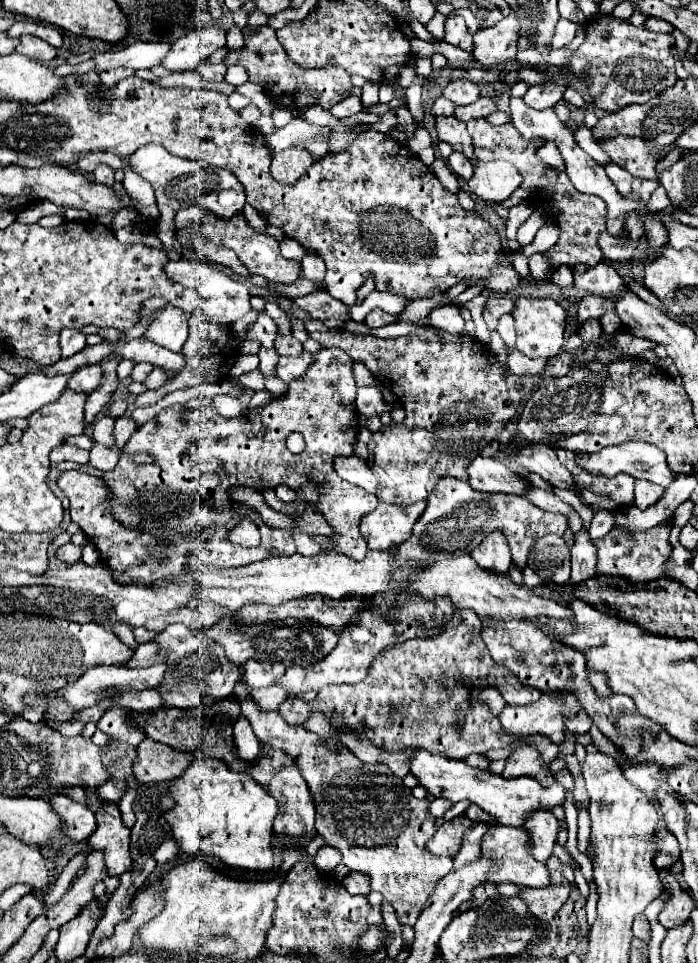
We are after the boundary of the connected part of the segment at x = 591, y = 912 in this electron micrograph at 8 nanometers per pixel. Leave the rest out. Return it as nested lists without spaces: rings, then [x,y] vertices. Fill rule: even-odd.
[[[594,881],[589,882],[589,887],[590,895],[587,899],[586,915],[588,924],[592,925],[596,920],[596,905],[598,902],[598,892]]]

